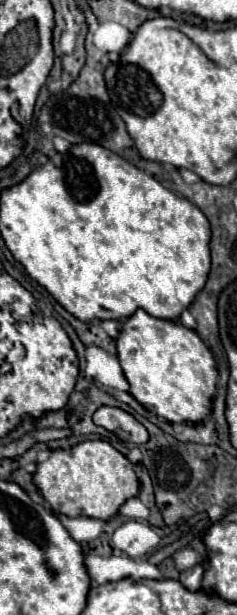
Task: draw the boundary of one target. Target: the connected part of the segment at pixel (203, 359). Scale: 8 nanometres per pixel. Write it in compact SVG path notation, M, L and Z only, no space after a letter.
M136 310L124 320L116 338L118 360L130 382L130 394L152 414L168 422L200 424L212 410L218 368L210 348L200 336L180 322L160 320L144 310Z

